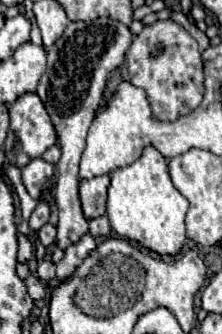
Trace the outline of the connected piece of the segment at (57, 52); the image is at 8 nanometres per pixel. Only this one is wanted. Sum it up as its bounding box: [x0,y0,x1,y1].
[36,18,132,250]

